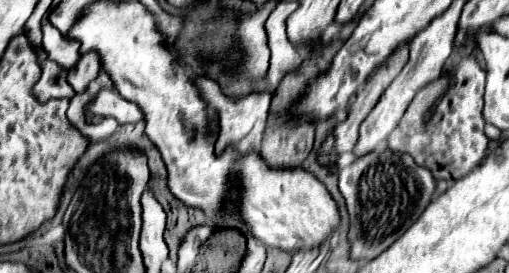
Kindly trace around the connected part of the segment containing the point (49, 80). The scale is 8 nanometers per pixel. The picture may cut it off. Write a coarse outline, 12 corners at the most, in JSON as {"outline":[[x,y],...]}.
{"outline":[[46,58],[34,84],[40,104],[52,98],[72,98],[68,70]]}

